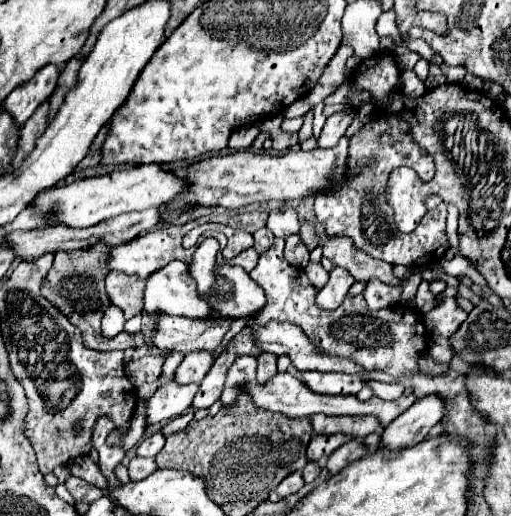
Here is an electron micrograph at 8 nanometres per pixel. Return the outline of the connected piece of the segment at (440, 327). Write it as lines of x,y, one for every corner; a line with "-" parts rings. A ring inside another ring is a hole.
454,297
444,299
444,303
436,305
434,309
430,309
428,313
422,315
422,319
426,323
426,329
434,337
454,335
454,331
458,331
458,327
464,323
466,317
468,317
468,313
462,307
458,307

